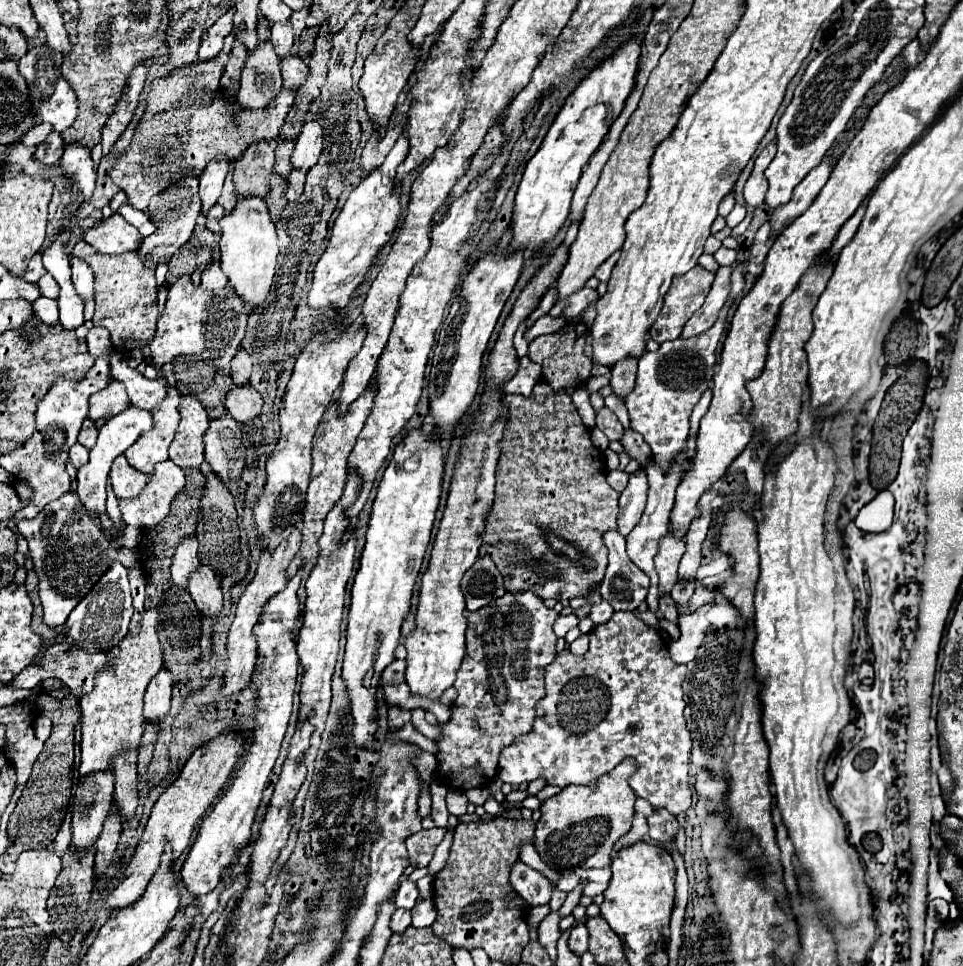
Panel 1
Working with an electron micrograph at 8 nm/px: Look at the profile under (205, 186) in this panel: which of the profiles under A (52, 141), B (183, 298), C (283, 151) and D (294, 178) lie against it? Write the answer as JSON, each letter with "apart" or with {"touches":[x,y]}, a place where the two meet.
{"A":"apart","B":"apart","C":"apart","D":"apart"}

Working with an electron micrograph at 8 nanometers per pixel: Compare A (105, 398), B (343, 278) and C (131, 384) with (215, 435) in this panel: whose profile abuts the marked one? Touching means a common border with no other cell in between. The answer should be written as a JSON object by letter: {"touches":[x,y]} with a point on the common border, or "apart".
{"A":"apart","B":"apart","C":"apart"}

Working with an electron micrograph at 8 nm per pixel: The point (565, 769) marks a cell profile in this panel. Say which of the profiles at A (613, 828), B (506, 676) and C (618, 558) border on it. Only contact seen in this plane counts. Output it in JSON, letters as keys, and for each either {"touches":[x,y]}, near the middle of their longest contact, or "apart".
{"A":{"touches":[609,771]},"B":{"touches":[533,719]},"C":{"touches":[624,610]}}

